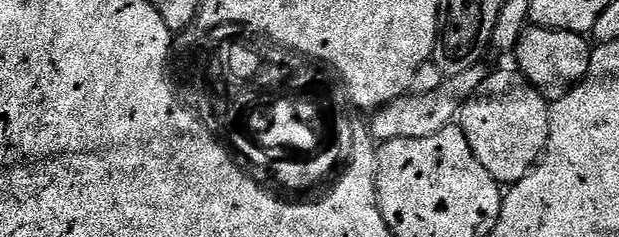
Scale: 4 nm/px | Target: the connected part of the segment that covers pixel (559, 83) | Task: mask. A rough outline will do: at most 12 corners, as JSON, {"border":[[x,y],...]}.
{"border":[[527,28],[517,69],[547,100],[584,80],[591,43]]}

